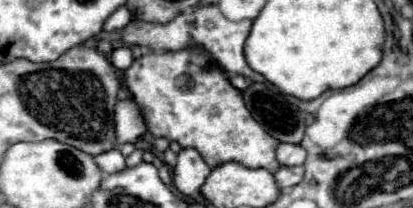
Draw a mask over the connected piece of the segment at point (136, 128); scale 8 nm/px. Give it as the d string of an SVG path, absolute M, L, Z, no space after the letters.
M125 99L125 101L117 101L115 105L115 135L117 135L117 143L135 143L145 131L145 121L141 117L141 109Z

